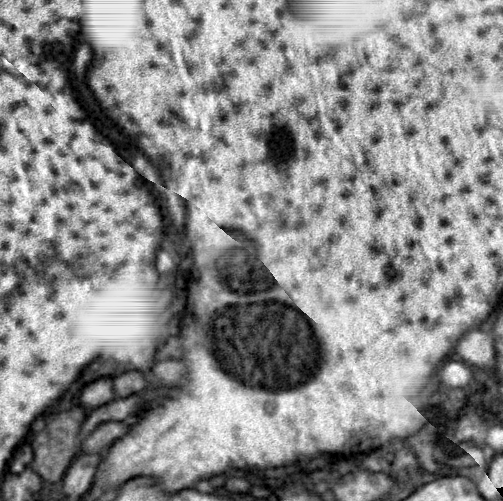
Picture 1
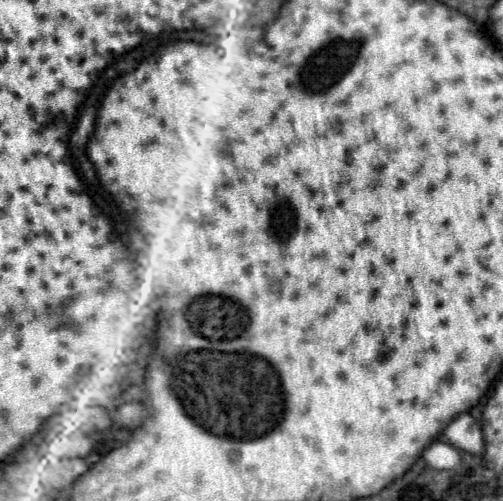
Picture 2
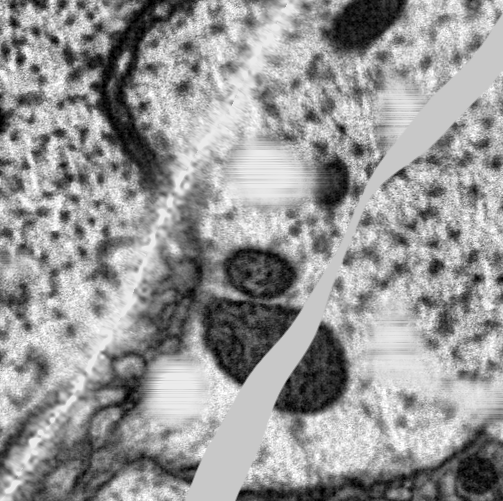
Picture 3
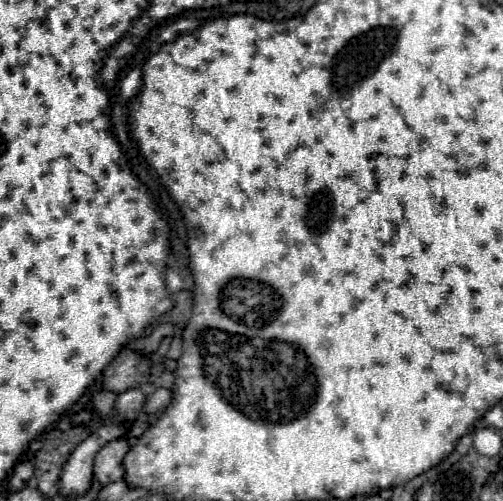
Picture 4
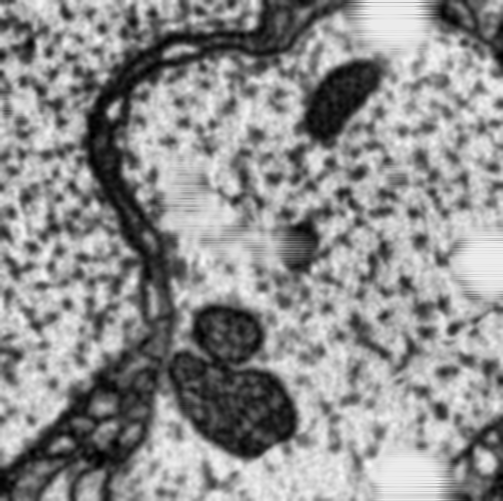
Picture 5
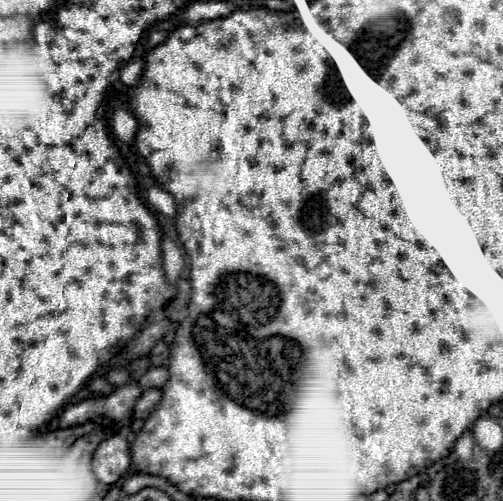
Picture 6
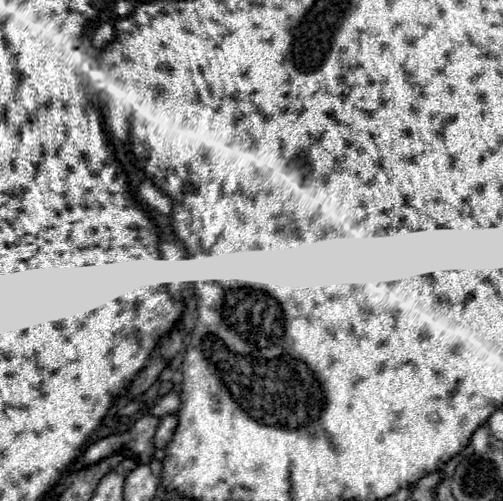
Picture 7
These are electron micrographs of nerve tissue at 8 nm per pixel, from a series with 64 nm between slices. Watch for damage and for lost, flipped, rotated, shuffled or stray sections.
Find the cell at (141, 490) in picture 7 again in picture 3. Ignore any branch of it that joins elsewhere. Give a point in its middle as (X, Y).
(100, 434)

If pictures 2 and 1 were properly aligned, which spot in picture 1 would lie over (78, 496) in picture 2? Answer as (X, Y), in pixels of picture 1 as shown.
(118, 459)

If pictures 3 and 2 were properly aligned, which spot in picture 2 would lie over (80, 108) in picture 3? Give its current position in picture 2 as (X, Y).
(44, 164)

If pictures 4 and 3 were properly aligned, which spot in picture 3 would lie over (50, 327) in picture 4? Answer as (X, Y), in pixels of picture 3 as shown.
(43, 305)

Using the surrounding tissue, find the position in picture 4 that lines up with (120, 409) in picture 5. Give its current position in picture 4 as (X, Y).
(142, 380)

